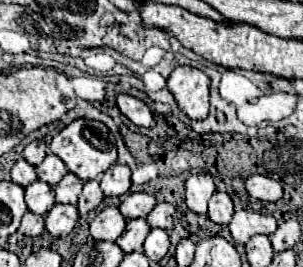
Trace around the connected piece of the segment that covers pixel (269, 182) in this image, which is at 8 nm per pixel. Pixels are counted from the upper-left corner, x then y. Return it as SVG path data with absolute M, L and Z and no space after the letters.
M253 174L245 180L245 190L249 192L251 198L263 200L263 202L277 202L283 196L283 188L279 182L275 182L273 178L261 176L261 174Z

